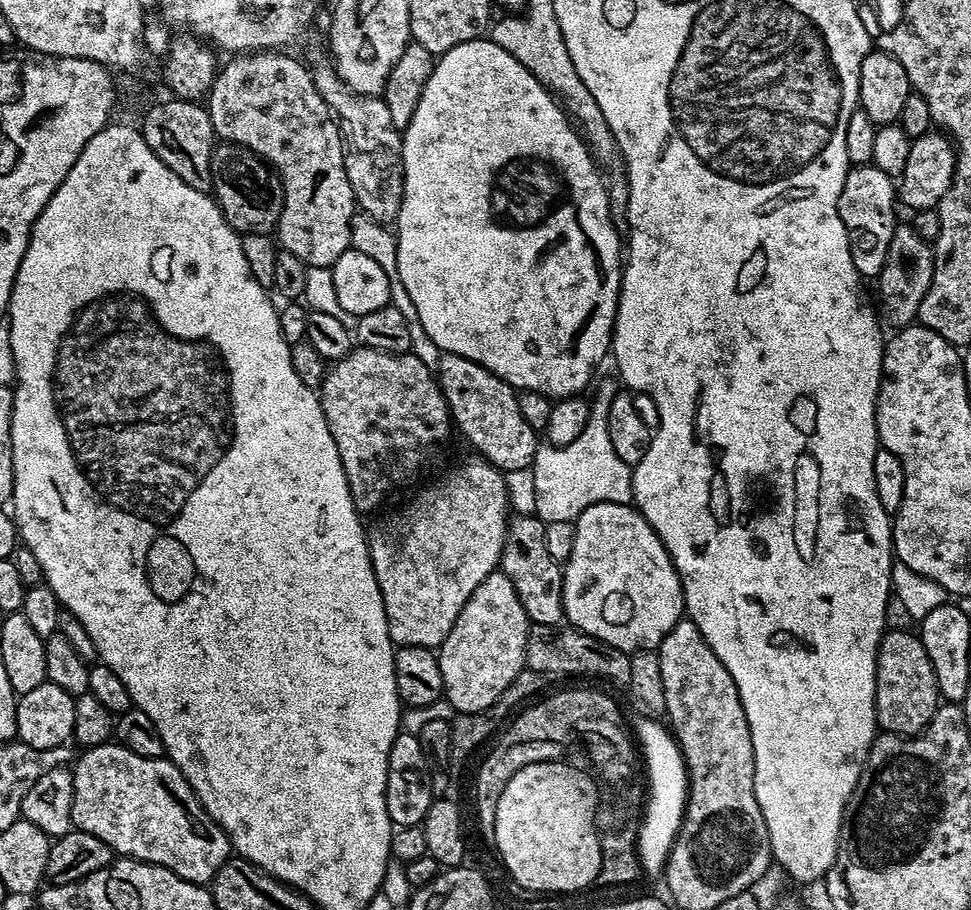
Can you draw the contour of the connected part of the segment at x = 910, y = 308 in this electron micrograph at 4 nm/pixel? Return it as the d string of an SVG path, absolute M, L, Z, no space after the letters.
M904 222L897 225L891 236L886 265L876 280L884 312L887 318L896 324L895 327L907 327L919 317L918 310L924 306L924 300L934 278L934 255L931 243L924 242L912 227Z

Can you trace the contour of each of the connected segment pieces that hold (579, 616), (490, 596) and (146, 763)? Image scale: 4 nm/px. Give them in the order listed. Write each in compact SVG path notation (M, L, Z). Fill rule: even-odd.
M631 503L629 504L591 504L582 510L579 517L574 521L576 533L574 534L574 550L570 558L563 565L564 576L564 609L563 615L567 623L575 628L577 632L585 632L588 636L594 637L605 646L611 646L616 637L621 640L625 633L625 622L631 621L633 605L630 604L630 587L636 586L638 572L642 570L638 566L638 546L646 546L646 566L650 552L656 552L656 560L662 564L662 572L670 572L664 568L664 554L660 546L653 539L652 534L641 523L641 513Z
M501 570L483 577L438 649L444 696L457 713L486 711L525 670L529 627L527 612L510 578Z
M109 742L106 744L100 744L96 748L90 748L84 751L81 751L80 761L79 756L78 759L75 761L76 768L73 767L71 769L72 773L72 827L75 831L78 832L85 832L86 834L94 834L94 838L102 838L102 842L106 842L106 846L110 846L112 848L113 853L119 854L121 857L127 858L129 860L141 860L142 862L146 862L147 864L157 864L158 866L162 866L163 868L169 868L174 874L178 874L184 880L189 880L191 884L199 884L201 886L208 886L211 885L212 880L218 874L218 870L225 864L230 857L233 855L232 850L232 841L228 839L228 835L224 833L224 829L220 827L218 824L212 823L212 820L208 817L207 812L200 810L198 811L198 801L196 796L192 792L192 788L186 782L186 778L181 774L177 768L174 767L172 761L167 758L161 758L158 760L151 760L150 758L142 758L138 754L134 754L130 750L126 750L122 747L122 745L118 742Z

